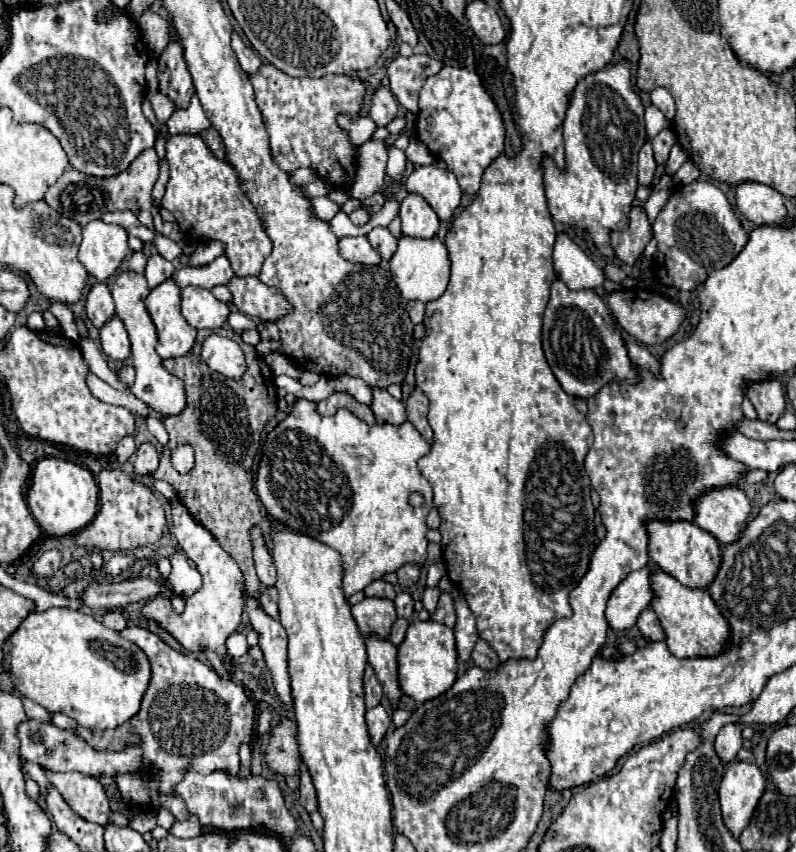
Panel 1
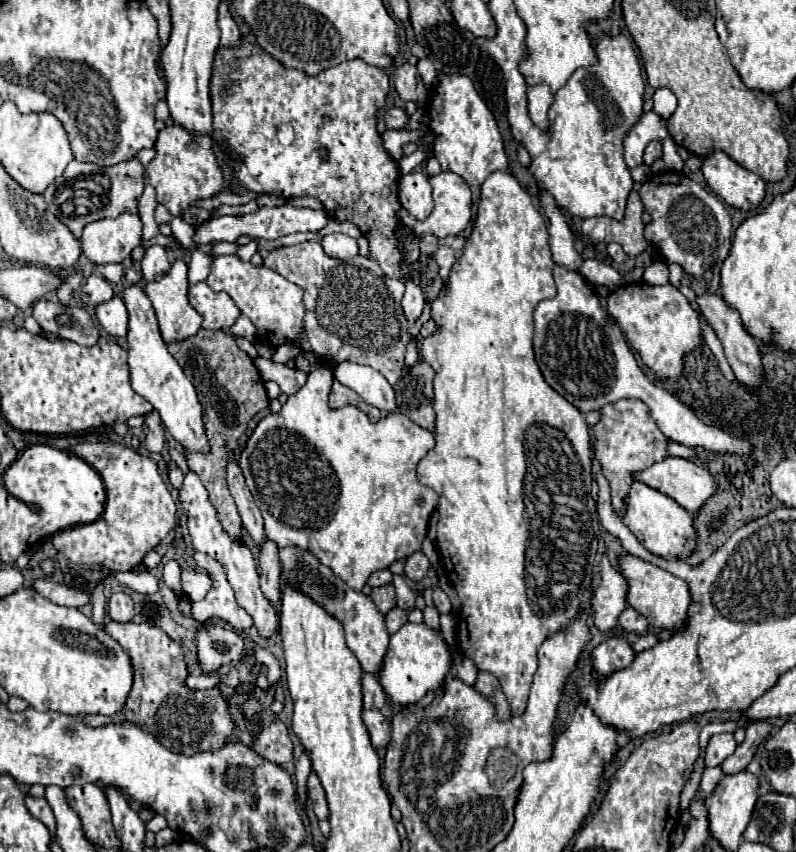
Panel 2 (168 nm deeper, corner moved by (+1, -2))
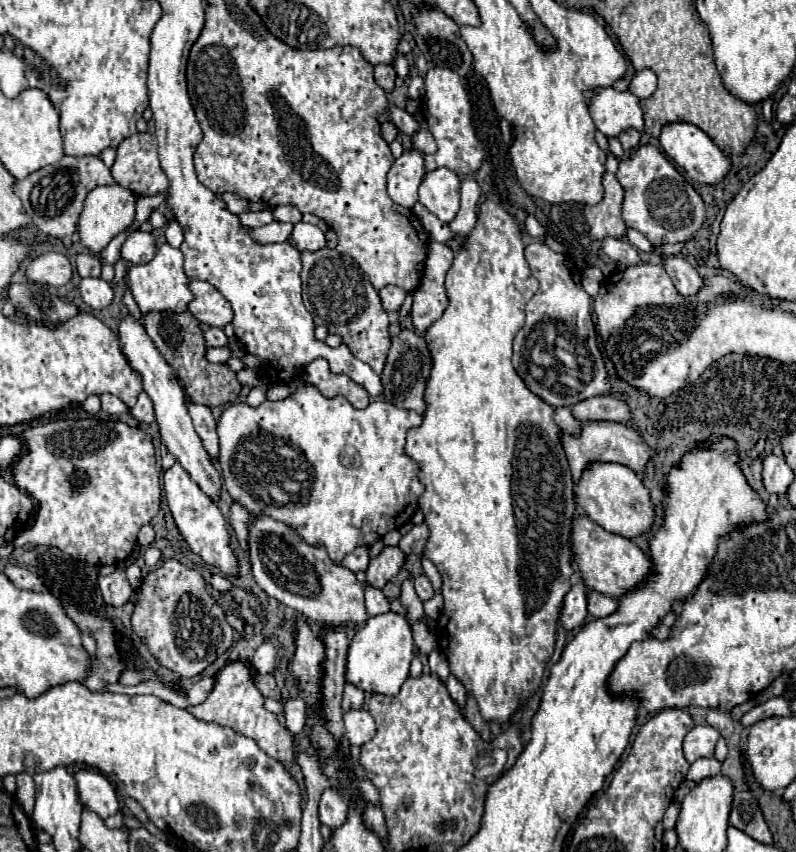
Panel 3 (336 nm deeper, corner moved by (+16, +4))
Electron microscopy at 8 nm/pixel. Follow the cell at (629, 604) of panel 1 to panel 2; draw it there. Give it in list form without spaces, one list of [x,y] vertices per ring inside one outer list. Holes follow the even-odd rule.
[[[607,554],[598,555],[596,560],[600,563],[601,580],[595,586],[591,610],[595,628],[605,632],[617,628],[617,618],[627,606],[627,582],[623,582],[623,576],[615,570],[615,564],[610,562]]]

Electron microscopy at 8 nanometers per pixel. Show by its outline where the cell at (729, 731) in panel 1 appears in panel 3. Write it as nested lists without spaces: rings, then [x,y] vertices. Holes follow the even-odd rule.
[[[708,724],[694,726],[684,738],[684,758],[692,764],[702,756],[712,756],[718,738],[720,738],[720,732],[716,728]]]

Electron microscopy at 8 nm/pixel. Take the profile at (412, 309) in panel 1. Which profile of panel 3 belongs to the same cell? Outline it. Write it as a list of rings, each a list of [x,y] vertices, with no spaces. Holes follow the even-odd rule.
[[[384,286],[380,290],[380,300],[386,312],[400,310],[400,306],[404,304],[404,298],[406,298],[406,290],[402,290],[400,286]]]

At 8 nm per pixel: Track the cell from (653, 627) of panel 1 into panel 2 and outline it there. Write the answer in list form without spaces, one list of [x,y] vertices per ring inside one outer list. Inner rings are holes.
[[[627,606],[621,616],[619,616],[619,626],[625,632],[635,632],[635,634],[645,634],[647,632],[647,620],[637,612],[631,610],[631,606]]]

